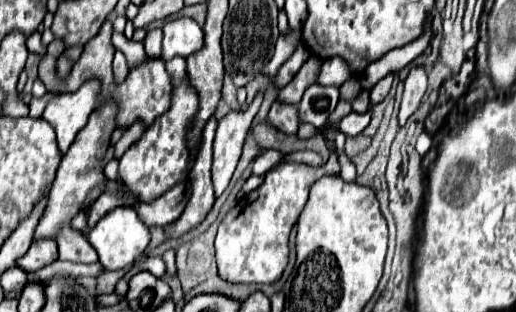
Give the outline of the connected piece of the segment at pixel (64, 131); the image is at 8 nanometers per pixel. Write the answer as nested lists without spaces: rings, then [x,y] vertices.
[[[89,78],[73,94],[61,94],[47,104],[43,116],[55,128],[57,144],[63,154],[77,132],[87,124],[87,118],[97,104],[97,90],[101,90],[101,82],[97,82],[97,78]]]

